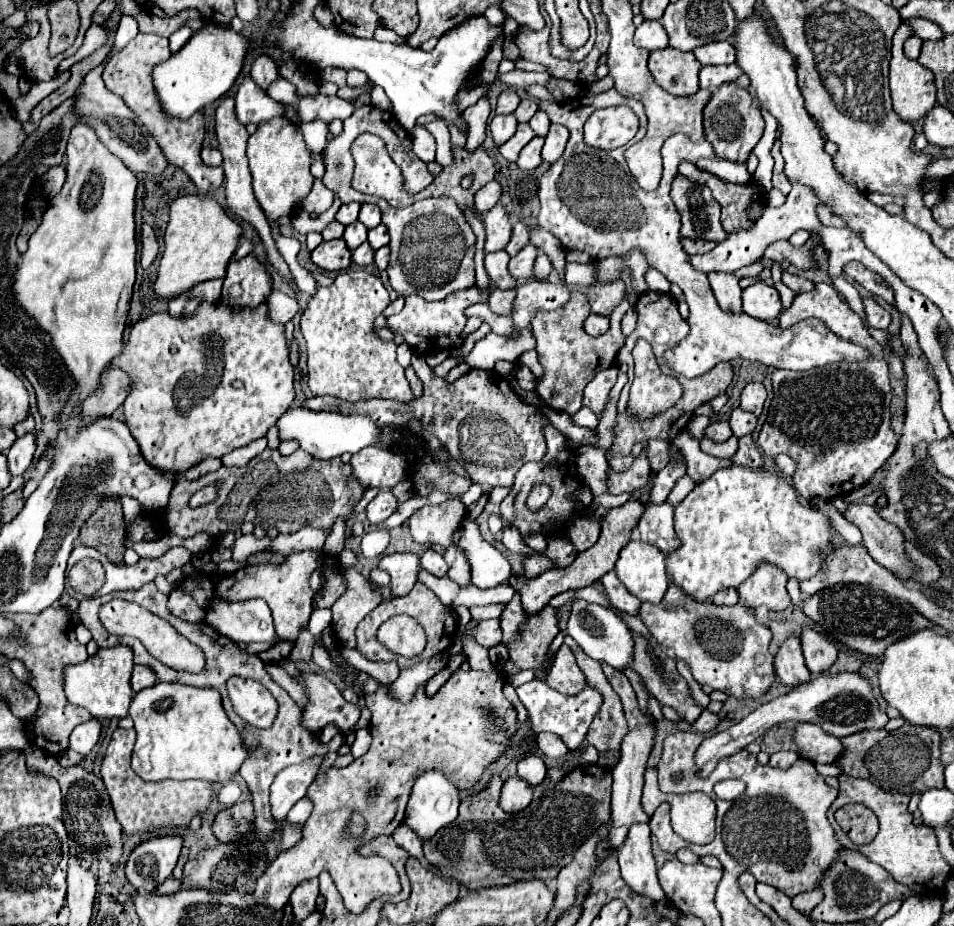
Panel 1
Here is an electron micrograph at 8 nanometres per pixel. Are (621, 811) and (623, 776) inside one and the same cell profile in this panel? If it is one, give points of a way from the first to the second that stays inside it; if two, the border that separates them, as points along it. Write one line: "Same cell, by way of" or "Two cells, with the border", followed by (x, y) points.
Same cell, by way of (623, 794)

